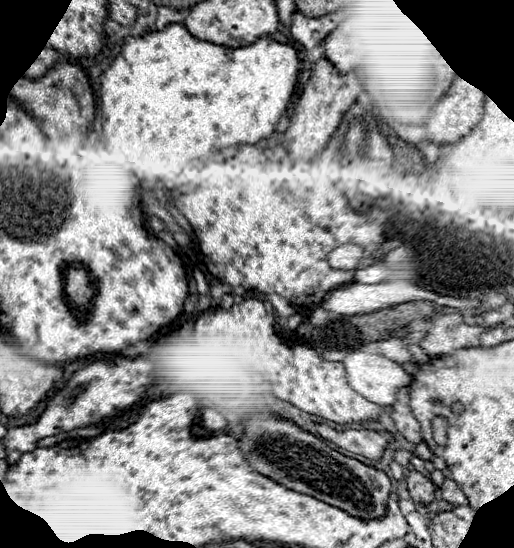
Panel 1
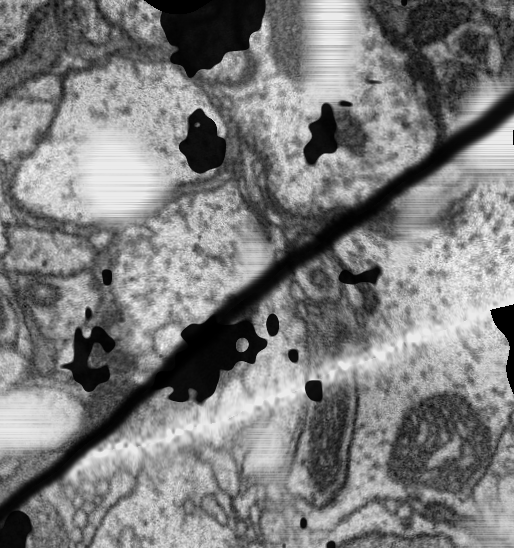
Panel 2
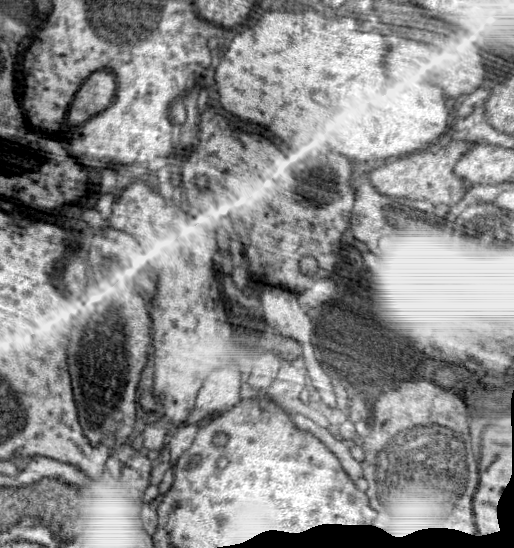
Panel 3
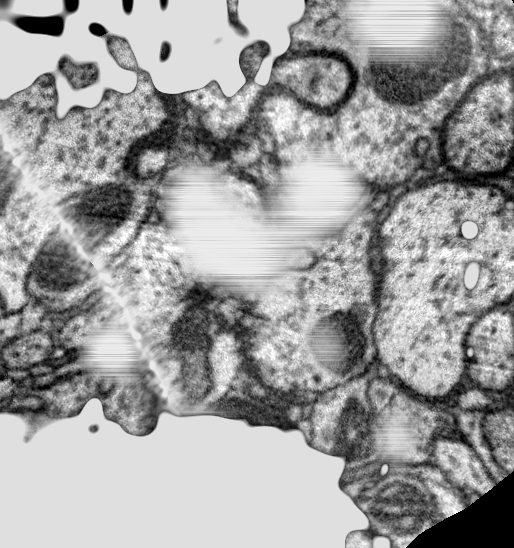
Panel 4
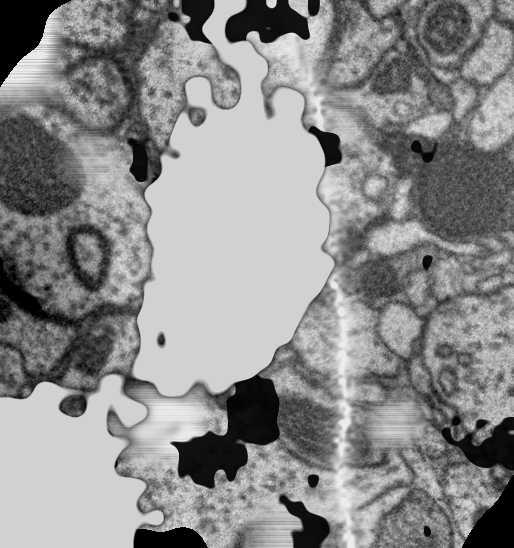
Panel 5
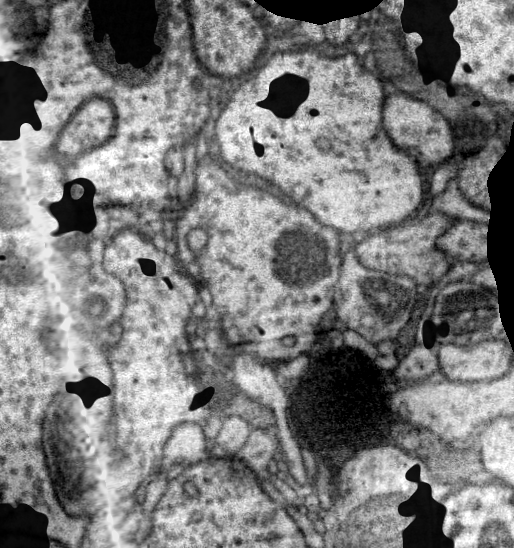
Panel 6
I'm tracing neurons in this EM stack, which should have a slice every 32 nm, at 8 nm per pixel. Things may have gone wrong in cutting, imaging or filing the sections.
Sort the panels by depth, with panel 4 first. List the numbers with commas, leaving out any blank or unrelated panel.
4, 6, 3, 5, 1, 2

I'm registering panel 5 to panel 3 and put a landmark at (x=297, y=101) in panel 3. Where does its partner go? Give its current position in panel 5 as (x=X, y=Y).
(x=227, y=93)

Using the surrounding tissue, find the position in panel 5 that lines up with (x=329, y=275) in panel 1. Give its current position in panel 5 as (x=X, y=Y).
(x=365, y=208)

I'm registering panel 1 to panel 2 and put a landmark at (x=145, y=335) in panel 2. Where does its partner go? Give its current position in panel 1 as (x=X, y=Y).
(x=357, y=238)

